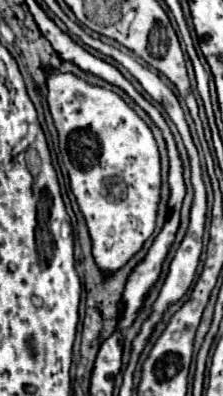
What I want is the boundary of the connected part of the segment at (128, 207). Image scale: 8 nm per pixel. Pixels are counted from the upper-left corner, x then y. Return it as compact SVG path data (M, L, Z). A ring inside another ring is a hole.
M53 67L47 69L47 103L59 133L61 157L71 179L71 191L87 221L93 259L101 275L107 279L125 267L155 231L161 201L161 163L155 137L145 121L112 90L91 85L73 73L59 73Z

